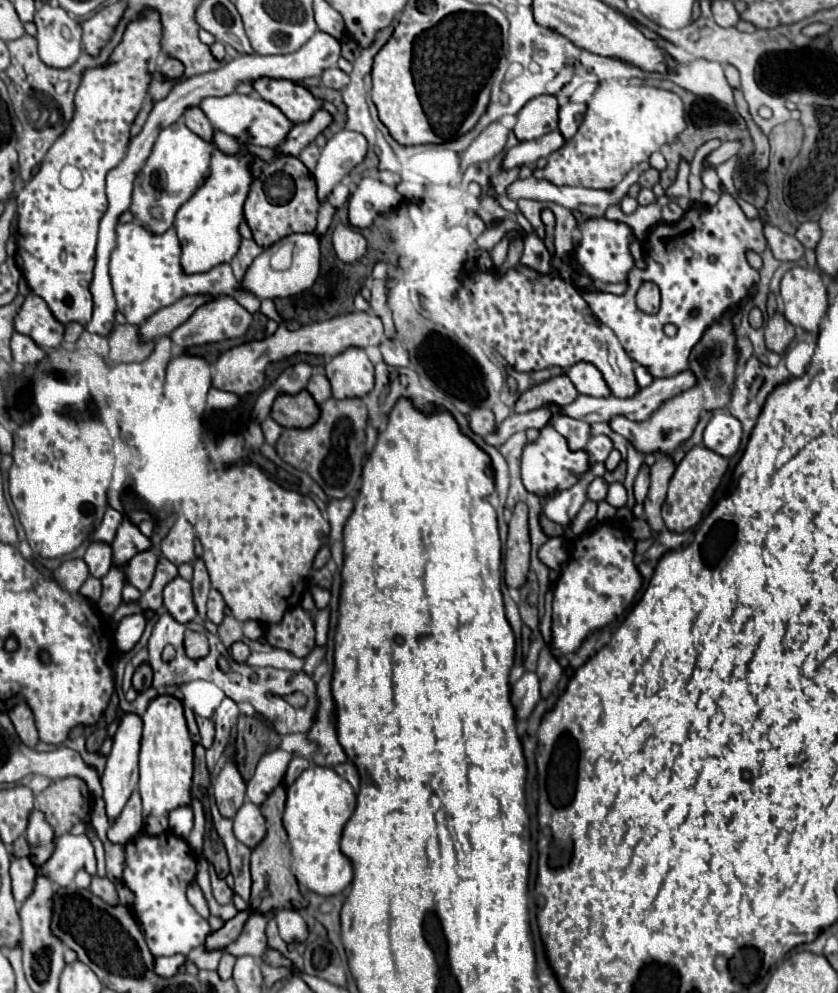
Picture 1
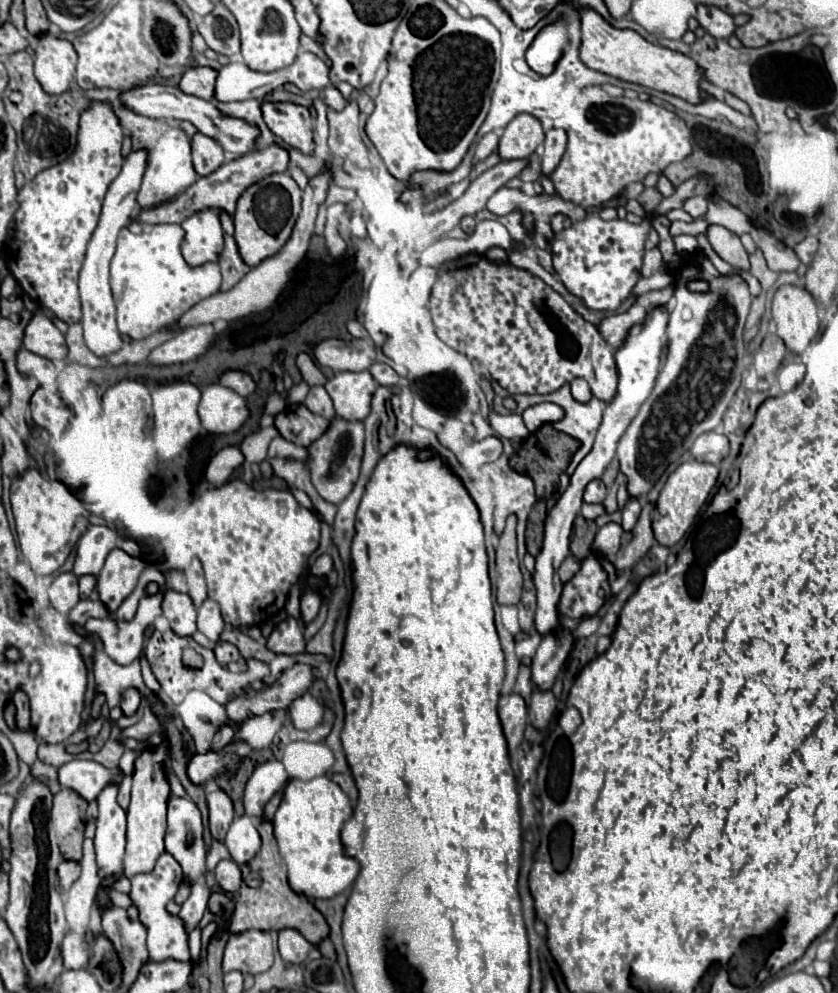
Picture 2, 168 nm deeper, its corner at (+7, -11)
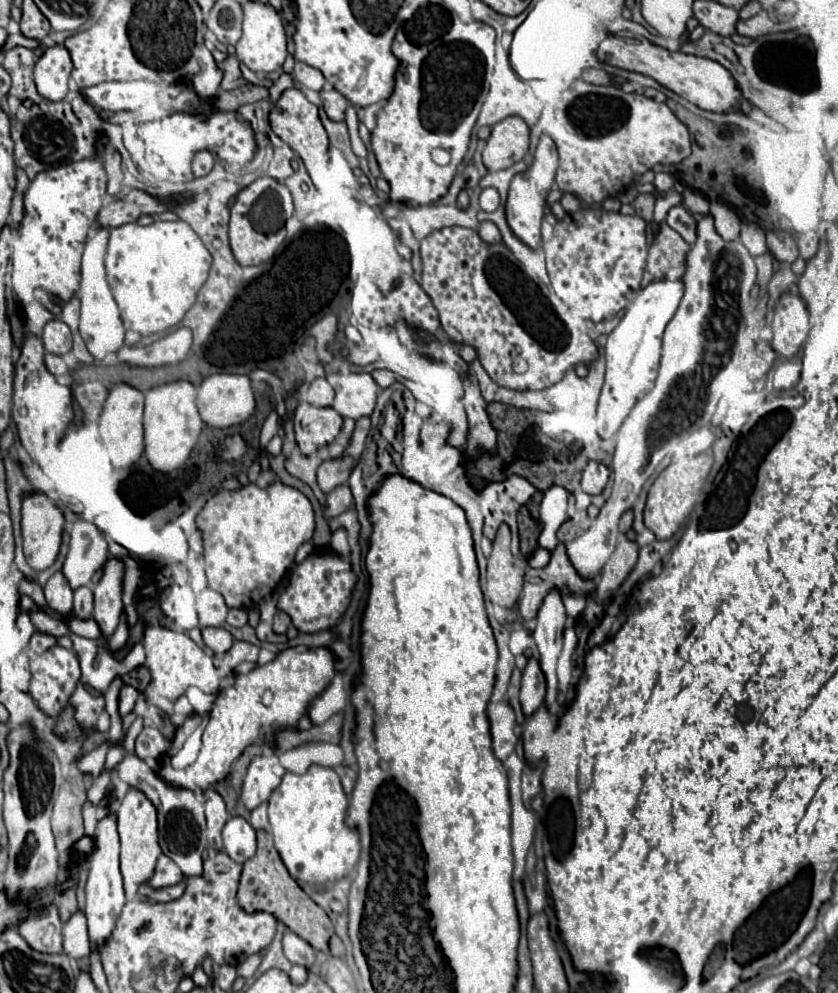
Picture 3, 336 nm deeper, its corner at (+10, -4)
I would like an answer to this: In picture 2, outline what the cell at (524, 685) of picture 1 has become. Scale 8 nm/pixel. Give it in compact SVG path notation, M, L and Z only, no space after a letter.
M510 694L506 704L500 706L498 716L500 716L502 728L504 728L506 740L508 740L508 748L510 748L510 752L514 752L518 748L518 744L522 742L524 728L526 728L528 710L526 710L524 698L520 694Z

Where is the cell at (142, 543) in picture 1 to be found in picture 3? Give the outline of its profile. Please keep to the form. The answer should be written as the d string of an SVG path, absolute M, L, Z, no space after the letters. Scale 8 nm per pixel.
M109 559L105 563L105 573L95 587L95 611L93 619L101 629L101 639L109 641L119 625L119 617L123 611L121 603L123 591L123 563L119 559Z

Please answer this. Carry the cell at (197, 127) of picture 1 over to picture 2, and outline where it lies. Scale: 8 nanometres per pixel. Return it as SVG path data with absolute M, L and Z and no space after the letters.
M196 132L192 138L190 138L190 144L192 144L192 160L194 160L194 168L200 176L208 176L212 174L224 160L224 150L218 142L214 142L212 138Z

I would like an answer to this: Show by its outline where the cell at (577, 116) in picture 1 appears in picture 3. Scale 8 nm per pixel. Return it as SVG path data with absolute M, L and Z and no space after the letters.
M543 135L537 149L535 149L535 157L533 157L531 167L527 167L527 171L515 175L511 181L511 187L509 187L509 195L507 195L507 203L505 203L507 225L511 227L513 235L519 241L523 241L529 249L537 249L541 245L541 221L551 211L547 205L547 195L549 195L553 181L555 181L557 163L559 163L557 147L551 137Z

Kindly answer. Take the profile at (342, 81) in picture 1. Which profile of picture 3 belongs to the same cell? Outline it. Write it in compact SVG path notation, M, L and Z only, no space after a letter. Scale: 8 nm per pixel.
M323 89L321 101L323 101L323 109L331 121L343 121L345 119L347 99L341 93L337 93L335 89Z

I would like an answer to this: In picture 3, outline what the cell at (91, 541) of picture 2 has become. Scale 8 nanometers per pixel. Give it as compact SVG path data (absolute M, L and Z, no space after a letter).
M77 519L71 529L69 553L63 563L63 575L73 589L89 585L93 573L107 561L107 541L93 523Z

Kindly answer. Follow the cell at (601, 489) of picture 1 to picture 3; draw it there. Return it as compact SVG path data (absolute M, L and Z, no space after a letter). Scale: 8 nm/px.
M589 461L583 471L581 489L589 495L599 495L607 485L607 479L609 479L609 469L601 461Z

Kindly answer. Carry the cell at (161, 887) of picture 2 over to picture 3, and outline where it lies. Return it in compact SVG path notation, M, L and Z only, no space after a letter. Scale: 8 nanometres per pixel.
M161 855L159 861L157 861L157 867L155 867L155 873L153 873L153 877L149 879L149 885L153 885L153 887L159 889L159 887L177 885L179 881L183 881L181 869L177 869L177 865L175 865L169 857Z

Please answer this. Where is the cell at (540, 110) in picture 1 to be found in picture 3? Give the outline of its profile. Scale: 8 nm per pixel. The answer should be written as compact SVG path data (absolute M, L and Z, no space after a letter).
M507 117L493 125L483 149L487 171L501 171L521 161L529 149L529 127L521 117Z

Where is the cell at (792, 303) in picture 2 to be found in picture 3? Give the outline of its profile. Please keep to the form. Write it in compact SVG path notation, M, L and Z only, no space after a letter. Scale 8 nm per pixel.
M783 293L773 315L773 351L783 359L793 359L809 333L809 315L799 295Z

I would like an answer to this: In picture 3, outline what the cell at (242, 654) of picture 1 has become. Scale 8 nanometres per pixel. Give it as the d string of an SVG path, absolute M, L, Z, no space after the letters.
M205 627L205 629L201 629L201 633L203 633L205 645L213 653L225 653L233 645L231 633L227 629L223 629L223 627Z

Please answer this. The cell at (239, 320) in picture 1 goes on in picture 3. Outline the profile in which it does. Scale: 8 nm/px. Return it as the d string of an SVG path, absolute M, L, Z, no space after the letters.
M179 327L147 347L127 347L127 345L121 347L117 351L117 359L139 367L161 367L183 361L189 349L191 349L191 331Z

